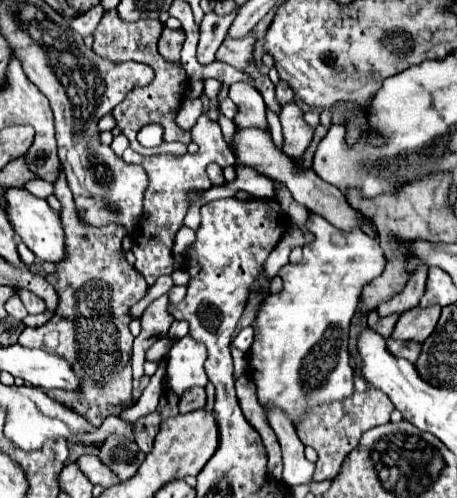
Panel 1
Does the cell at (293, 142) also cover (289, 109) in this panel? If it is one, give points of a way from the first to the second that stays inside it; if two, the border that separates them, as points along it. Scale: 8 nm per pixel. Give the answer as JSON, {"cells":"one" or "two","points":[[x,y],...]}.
{"cells":"one","points":[[292,138]]}

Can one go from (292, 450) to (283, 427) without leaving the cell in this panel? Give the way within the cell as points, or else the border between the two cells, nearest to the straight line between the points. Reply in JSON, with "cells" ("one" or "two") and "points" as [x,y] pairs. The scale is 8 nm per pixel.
{"cells":"one","points":[[289,437]]}

